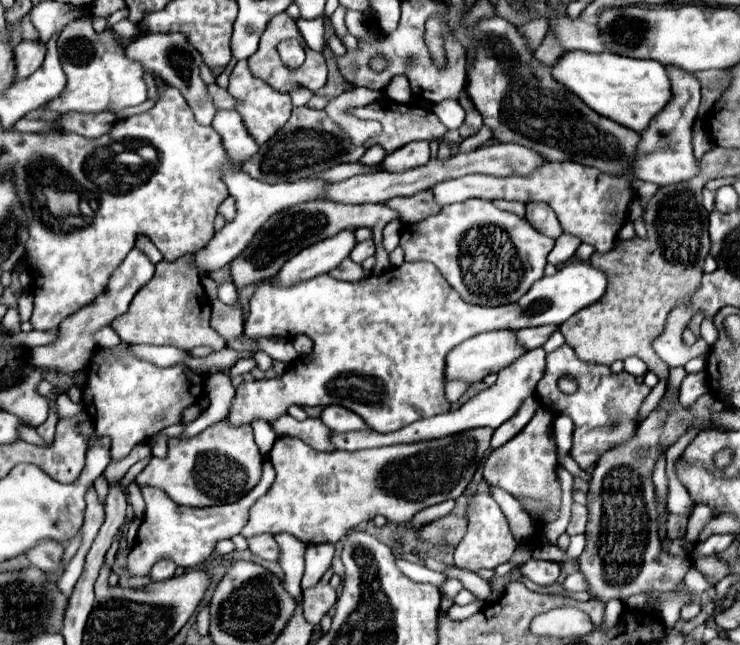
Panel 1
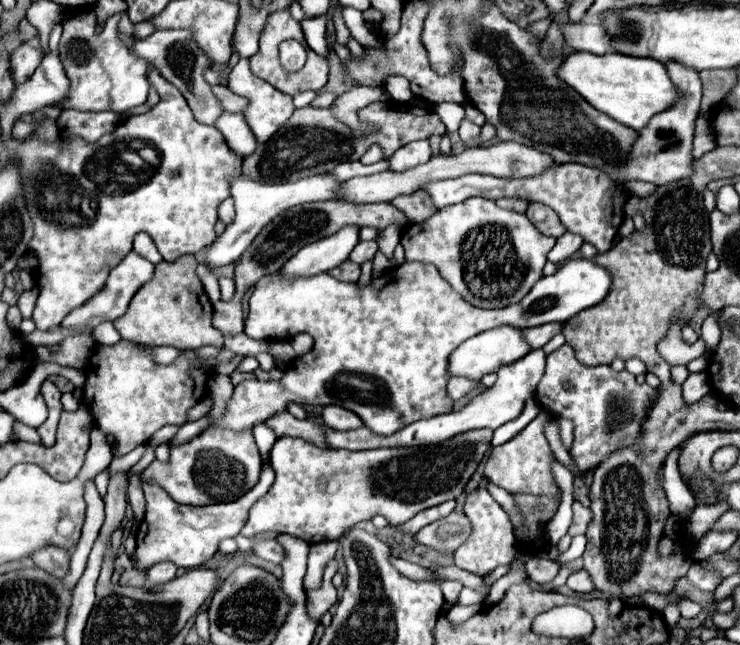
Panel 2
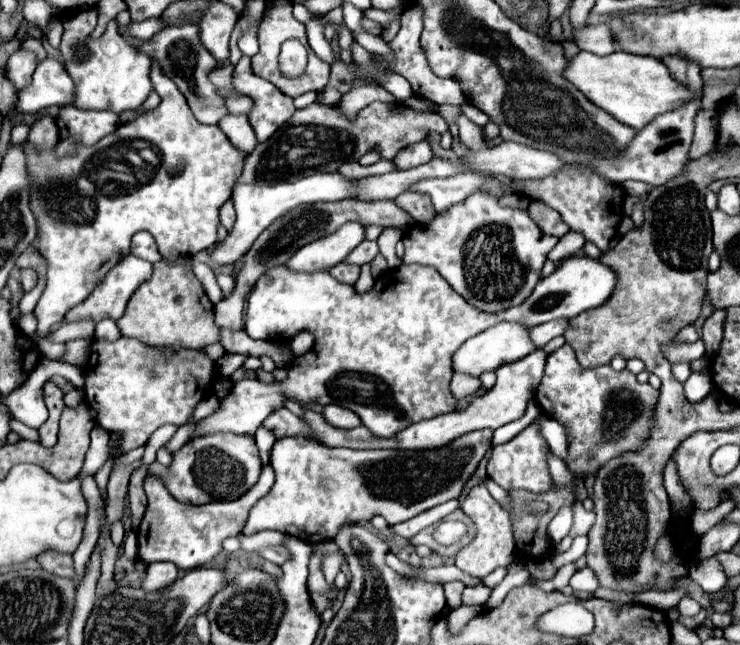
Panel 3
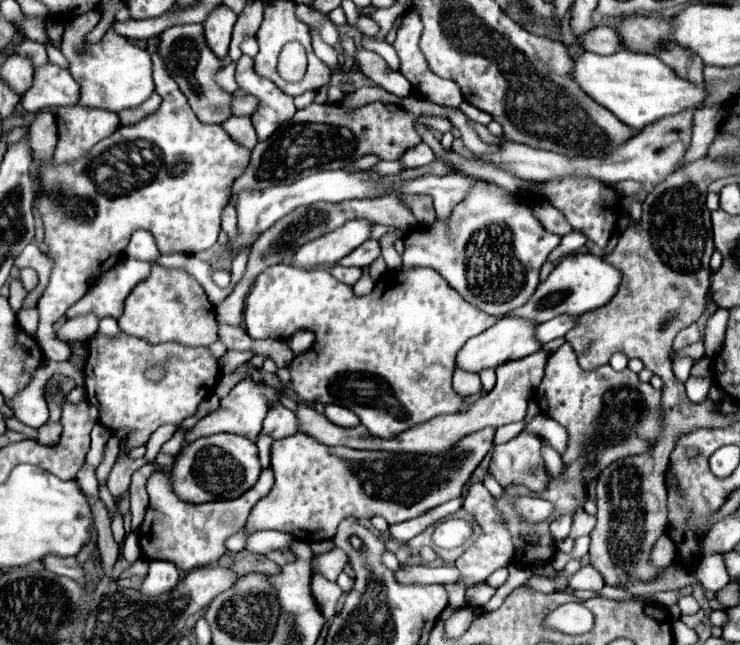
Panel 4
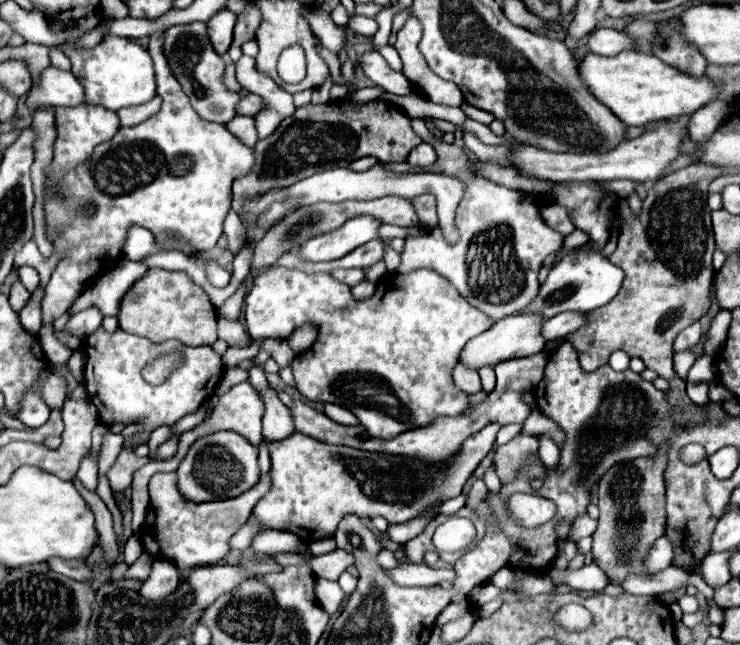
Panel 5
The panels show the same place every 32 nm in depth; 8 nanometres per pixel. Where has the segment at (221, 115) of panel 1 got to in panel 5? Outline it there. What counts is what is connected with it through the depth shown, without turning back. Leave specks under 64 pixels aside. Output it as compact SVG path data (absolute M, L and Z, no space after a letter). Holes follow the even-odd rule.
M236 116L232 118L226 128L238 138L242 140L248 148L254 148L254 144L258 142L258 134L256 134L256 128L254 128L254 120L250 116Z

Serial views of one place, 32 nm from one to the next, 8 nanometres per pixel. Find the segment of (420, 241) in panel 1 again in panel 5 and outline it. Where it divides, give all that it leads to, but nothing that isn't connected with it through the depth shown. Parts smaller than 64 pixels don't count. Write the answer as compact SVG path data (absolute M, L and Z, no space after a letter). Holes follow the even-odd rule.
M436 140L436 154L438 166L444 174L458 176L466 182L466 194L456 208L454 220L460 240L448 244L440 226L432 228L428 234L424 232L406 238L398 272L406 274L418 268L436 270L450 280L472 306L486 312L490 318L500 320L508 314L516 314L538 294L538 270L544 264L544 258L562 246L564 236L542 222L534 196L508 190L470 174L466 166L468 158L462 148Z

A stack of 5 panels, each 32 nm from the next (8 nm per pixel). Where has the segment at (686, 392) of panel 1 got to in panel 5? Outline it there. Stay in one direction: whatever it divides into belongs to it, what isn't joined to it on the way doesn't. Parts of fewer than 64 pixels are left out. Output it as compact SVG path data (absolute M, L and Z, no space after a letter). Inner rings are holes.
M686 384L686 390L692 402L708 402L708 384Z

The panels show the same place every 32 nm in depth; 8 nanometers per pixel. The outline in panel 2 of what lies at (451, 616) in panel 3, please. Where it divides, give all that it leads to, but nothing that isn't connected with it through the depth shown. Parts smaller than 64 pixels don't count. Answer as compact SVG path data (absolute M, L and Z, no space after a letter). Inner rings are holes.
M454 604L454 606L446 612L446 616L448 616L448 620L450 620L452 624L460 624L460 622L468 620L470 616L474 616L476 612L478 612L478 604L472 604L472 606L460 606L460 604Z

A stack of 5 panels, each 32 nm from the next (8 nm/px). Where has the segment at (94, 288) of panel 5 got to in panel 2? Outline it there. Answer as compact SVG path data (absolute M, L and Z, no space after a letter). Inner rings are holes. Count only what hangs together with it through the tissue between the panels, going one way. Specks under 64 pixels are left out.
M130 252L108 276L108 282L106 286L92 298L88 300L86 304L82 304L80 308L76 308L72 314L68 314L64 320L62 320L62 328L70 328L72 334L66 336L60 344L58 344L58 350L50 350L50 348L44 348L44 346L38 346L34 348L34 364L44 364L44 362L50 362L50 364L58 364L58 366L66 366L66 368L76 368L76 370L82 370L88 362L88 356L92 354L92 348L94 348L94 330L98 324L102 322L112 322L116 320L118 316L122 316L134 296L134 292L152 278L154 274L154 264L148 262L144 256L140 256L138 252Z

